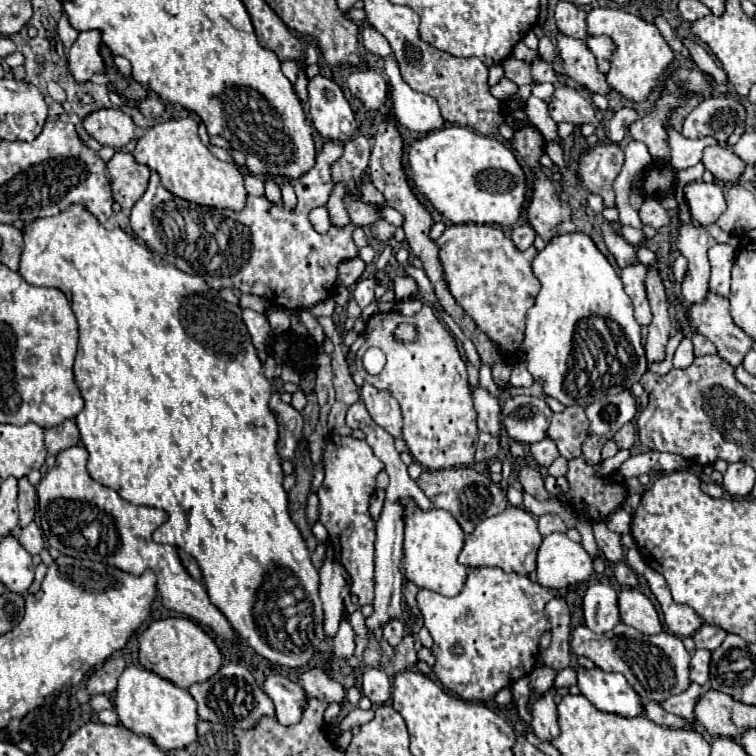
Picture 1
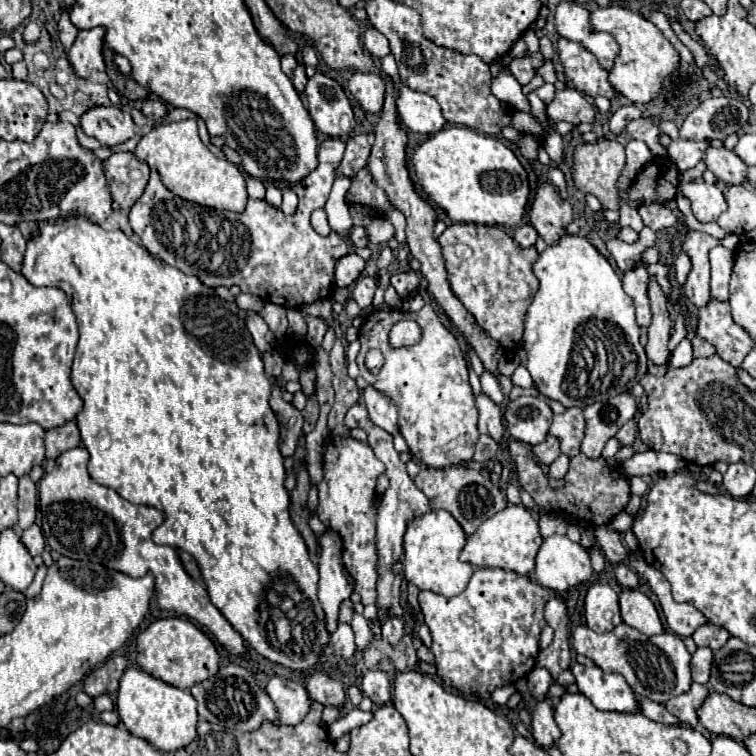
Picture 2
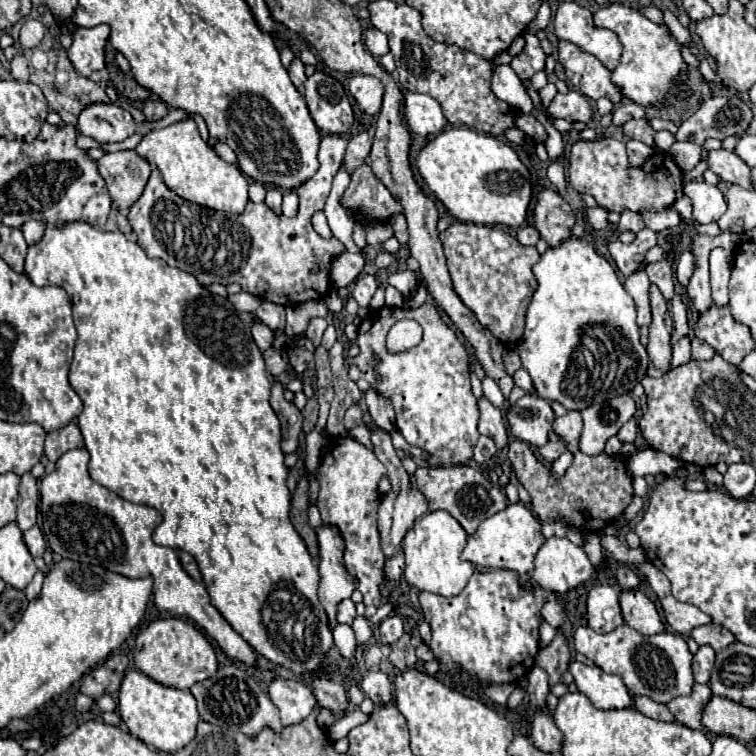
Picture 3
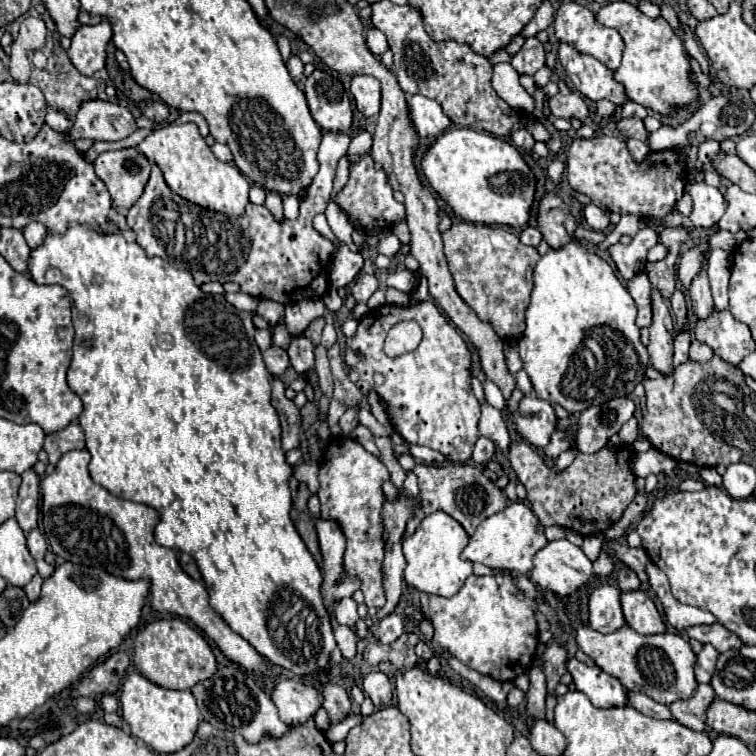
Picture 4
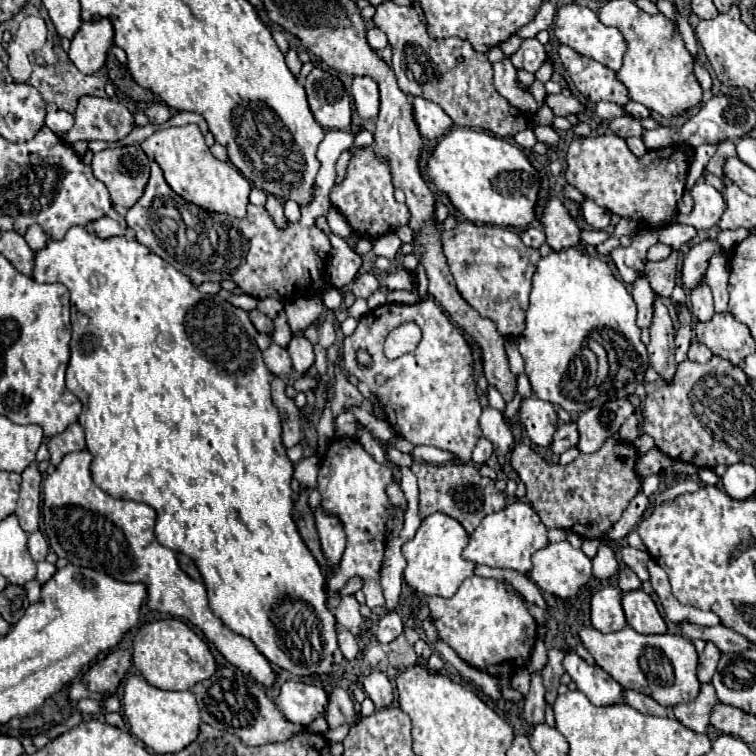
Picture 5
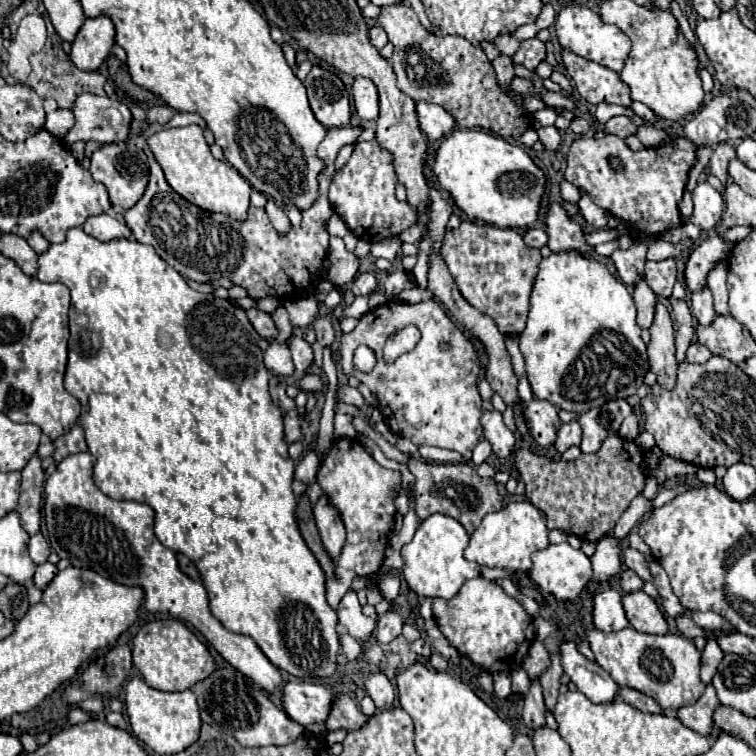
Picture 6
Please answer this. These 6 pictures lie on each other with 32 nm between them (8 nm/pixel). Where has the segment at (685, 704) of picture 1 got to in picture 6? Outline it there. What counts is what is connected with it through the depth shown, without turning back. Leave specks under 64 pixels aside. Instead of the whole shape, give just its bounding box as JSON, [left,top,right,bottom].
[676,684,720,736]

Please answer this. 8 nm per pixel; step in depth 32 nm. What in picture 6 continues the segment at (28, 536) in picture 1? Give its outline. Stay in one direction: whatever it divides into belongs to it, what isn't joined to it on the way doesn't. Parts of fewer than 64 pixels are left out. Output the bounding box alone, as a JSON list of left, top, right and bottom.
[28,532,50,564]

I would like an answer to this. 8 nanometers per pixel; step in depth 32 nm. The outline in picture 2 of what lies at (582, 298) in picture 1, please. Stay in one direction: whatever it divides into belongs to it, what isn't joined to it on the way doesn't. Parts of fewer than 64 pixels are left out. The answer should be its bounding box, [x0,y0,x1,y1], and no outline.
[518,234,646,408]

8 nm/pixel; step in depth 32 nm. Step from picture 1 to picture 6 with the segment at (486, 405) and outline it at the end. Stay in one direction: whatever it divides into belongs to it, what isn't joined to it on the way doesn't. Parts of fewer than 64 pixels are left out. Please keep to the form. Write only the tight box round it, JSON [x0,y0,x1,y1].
[482,410,516,458]

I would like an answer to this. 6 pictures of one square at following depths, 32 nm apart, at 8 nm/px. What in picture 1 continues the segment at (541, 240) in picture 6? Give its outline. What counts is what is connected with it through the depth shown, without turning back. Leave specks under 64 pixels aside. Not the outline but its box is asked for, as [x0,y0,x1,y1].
[510,224,536,250]

